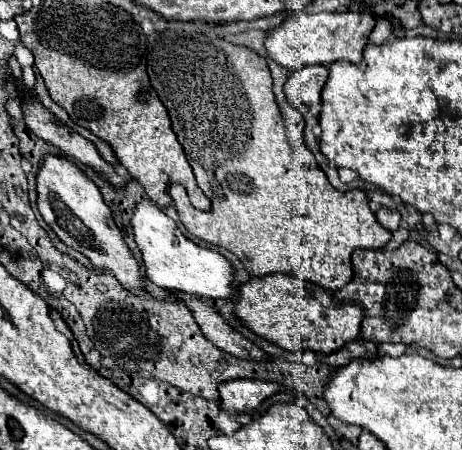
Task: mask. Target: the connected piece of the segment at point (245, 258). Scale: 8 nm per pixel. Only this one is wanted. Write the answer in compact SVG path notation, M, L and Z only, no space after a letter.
M162 31L162 33L154 33L148 37L148 77L150 77L150 83L152 87L156 89L160 101L164 103L164 107L168 109L168 115L172 119L172 129L180 141L180 145L184 147L186 151L186 157L190 161L190 167L196 175L196 183L198 187L204 191L204 195L210 199L212 203L212 209L208 213L204 211L198 211L192 207L192 203L188 201L188 195L186 195L186 189L179 183L170 184L170 197L174 199L174 205L178 209L178 215L180 215L180 221L184 223L184 227L198 239L202 241L208 241L212 245L218 245L218 247L224 247L228 251L232 251L246 267L246 271L250 271L254 277L264 277L264 275L270 275L270 273L292 273L296 277L302 277L306 281L312 281L312 283L318 283L330 291L336 291L340 287L344 287L350 279L352 279L352 263L350 263L350 255L354 249L380 249L384 247L392 233L388 229L384 229L376 215L370 211L368 207L368 197L364 191L360 189L352 189L352 191L338 191L334 189L326 175L322 173L322 169L318 167L314 155L310 153L308 147L302 149L302 153L296 153L290 143L288 143L288 137L286 137L286 127L284 127L284 121L282 121L282 115L278 111L278 105L274 101L274 93L272 93L272 77L270 77L270 71L268 71L268 65L266 61L256 55L254 51L246 49L246 47L234 47L232 43L216 37L216 39L206 39L206 37L200 37L198 33L192 33L192 35L186 35L186 33L174 33L174 31Z

